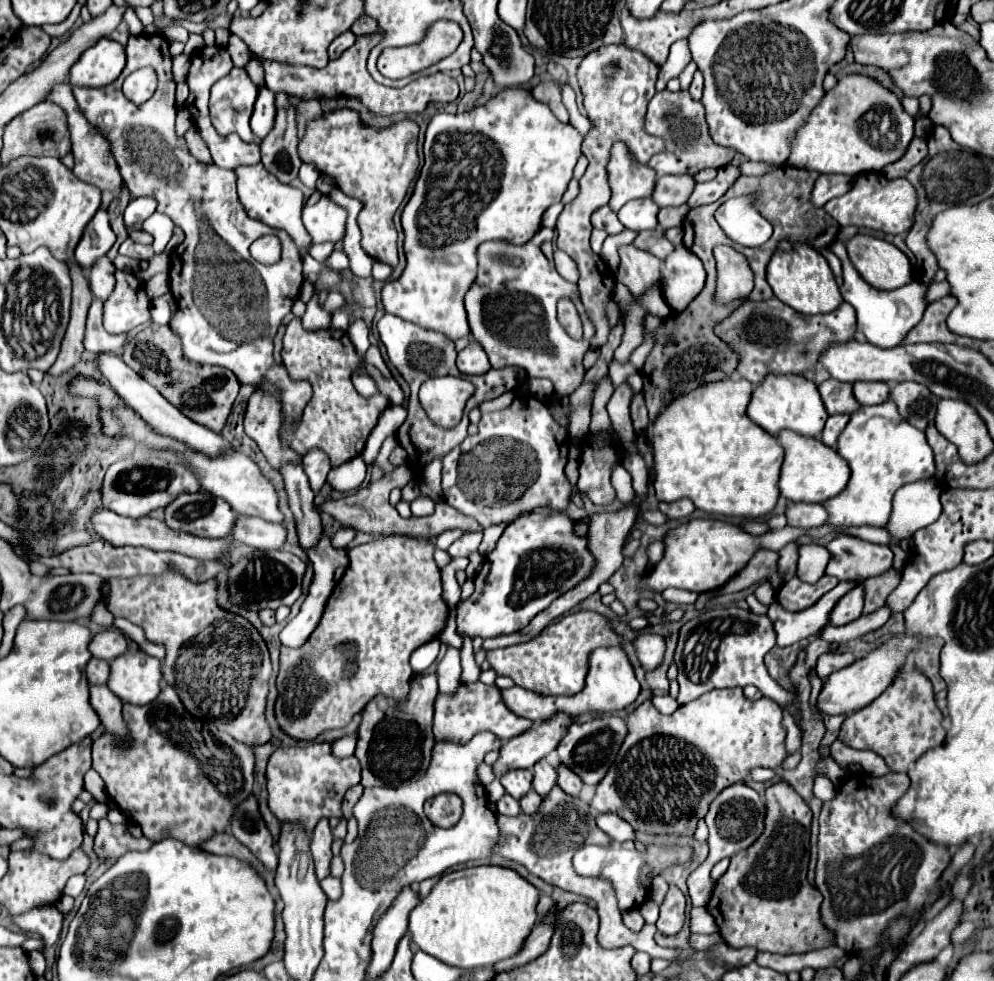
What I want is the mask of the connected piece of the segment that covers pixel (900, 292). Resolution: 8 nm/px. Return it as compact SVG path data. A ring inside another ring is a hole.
M836 240L830 250L842 260L842 268L844 268L844 284L840 288L842 292L842 298L854 306L856 310L856 318L858 318L858 332L864 334L864 338L874 344L874 346L880 346L880 348L894 348L898 346L904 336L922 320L924 316L924 310L928 306L926 302L926 290L928 290L928 284L920 284L918 280L902 286L902 288L896 288L896 290L876 290L872 288L868 282L864 282L864 278L860 276L860 272L854 268L854 264L850 262L848 258L848 252L846 252L846 244L842 240Z

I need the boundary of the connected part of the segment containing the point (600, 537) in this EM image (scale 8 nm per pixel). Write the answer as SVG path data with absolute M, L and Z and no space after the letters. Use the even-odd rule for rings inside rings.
M626 506L624 510L620 512L602 512L602 514L596 514L590 518L590 530L588 530L588 550L592 552L594 556L594 568L590 572L590 576L586 580L582 580L578 586L574 586L572 590L564 592L564 596L556 598L544 612L536 614L534 620L520 632L514 632L514 634L508 634L508 636L500 636L500 638L492 638L492 640L484 640L484 650L496 650L496 648L504 648L504 646L514 646L514 644L520 644L520 642L528 642L532 638L538 636L538 632L542 632L552 620L556 620L558 616L562 616L564 612L568 612L570 608L578 606L584 598L588 598L590 594L594 594L598 590L598 586L602 582L606 582L624 562L622 558L622 546L626 542L626 536L628 532L632 530L634 522L636 522L636 516L638 516L638 510L636 506Z

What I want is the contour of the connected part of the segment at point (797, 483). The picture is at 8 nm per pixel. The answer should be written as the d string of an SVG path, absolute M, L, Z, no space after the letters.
M782 430L778 434L778 440L786 450L782 474L778 482L780 494L784 498L792 502L820 502L822 504L844 490L844 484L848 484L848 478L850 478L850 468L848 468L848 462L834 448L826 448L826 444L822 444L820 440L800 436L792 430Z

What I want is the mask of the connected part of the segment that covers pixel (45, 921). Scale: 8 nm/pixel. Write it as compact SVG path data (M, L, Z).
M44 904L44 906L38 906L38 908L32 908L24 914L16 914L10 918L22 932L28 932L28 934L38 934L46 948L56 944L56 940L60 938L60 930L62 930L62 922L64 922L64 916L56 910L56 906L50 906L50 904Z

